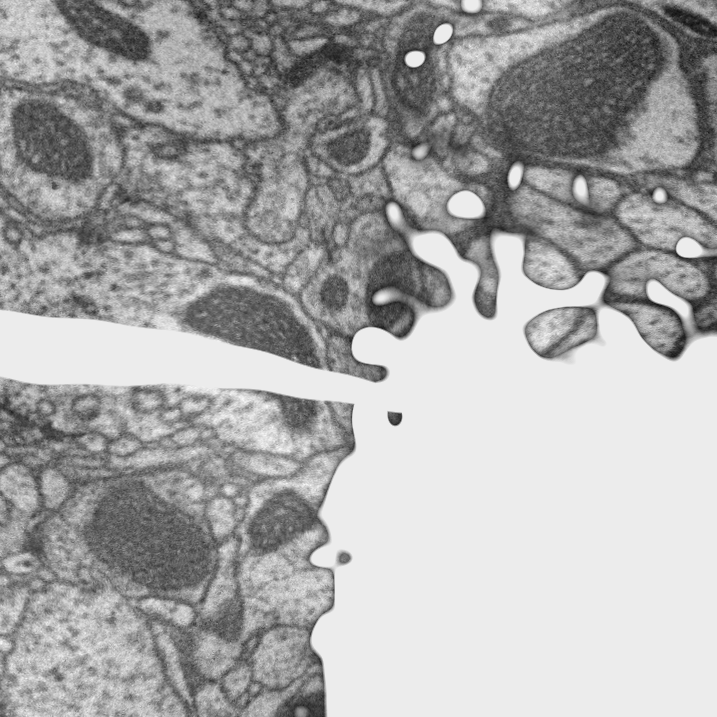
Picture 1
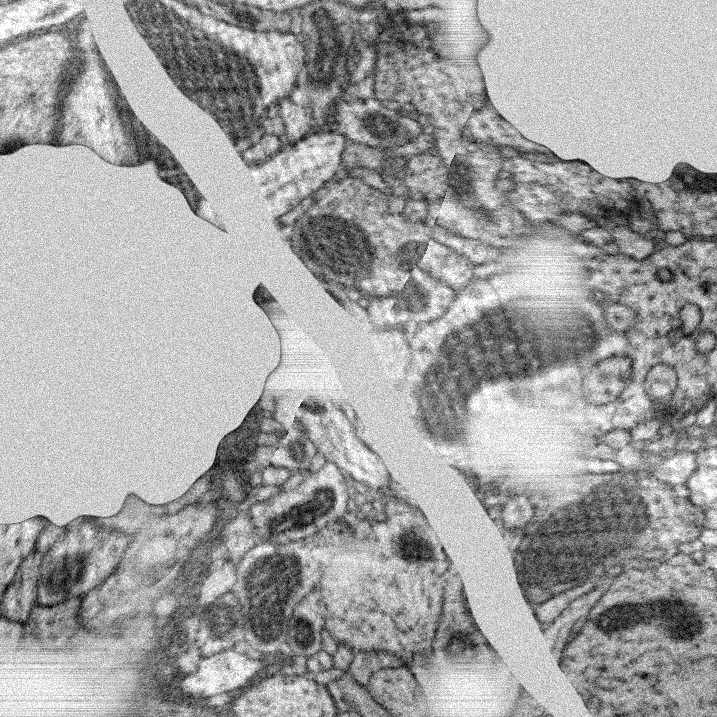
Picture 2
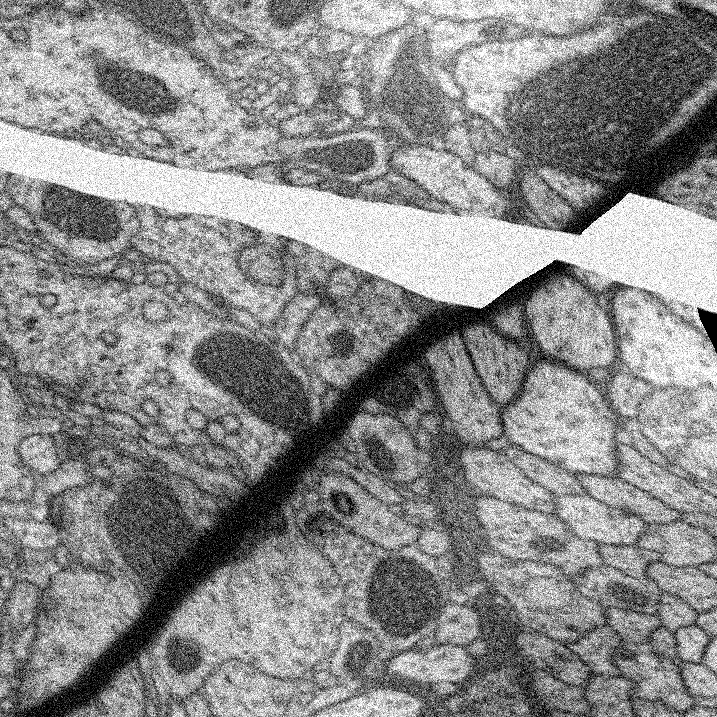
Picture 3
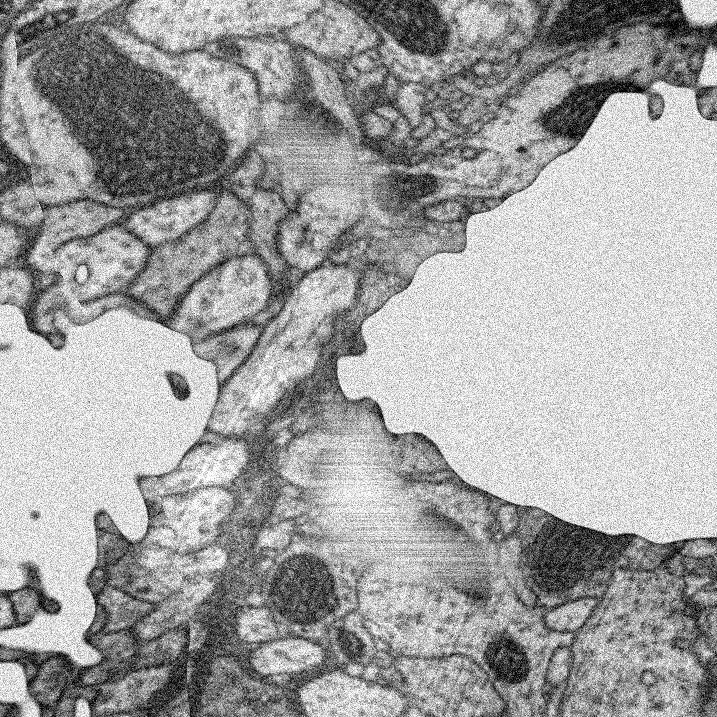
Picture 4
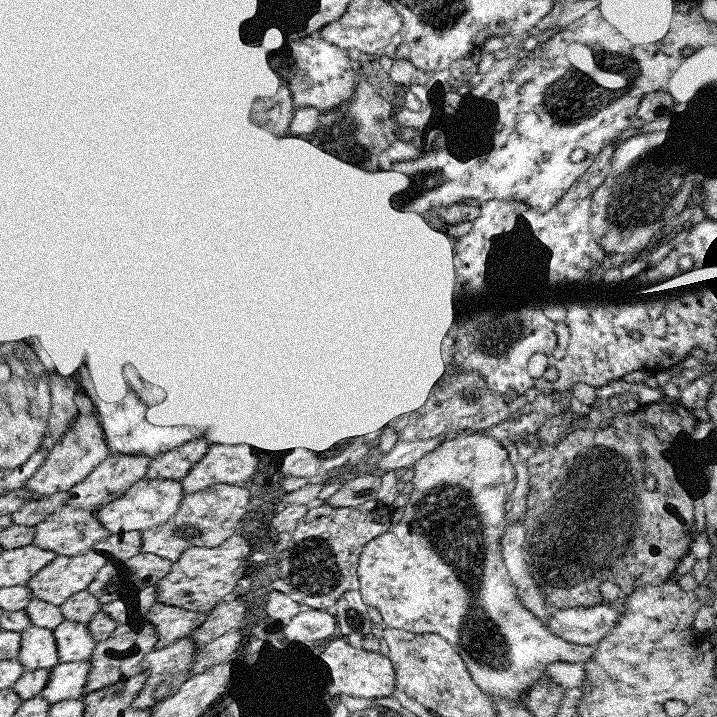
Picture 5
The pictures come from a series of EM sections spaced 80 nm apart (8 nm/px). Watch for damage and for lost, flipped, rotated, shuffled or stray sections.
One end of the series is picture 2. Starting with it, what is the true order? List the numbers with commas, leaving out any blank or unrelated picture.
2, 1, 3, 4, 5

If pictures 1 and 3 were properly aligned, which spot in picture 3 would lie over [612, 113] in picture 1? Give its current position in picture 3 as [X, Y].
[629, 125]

